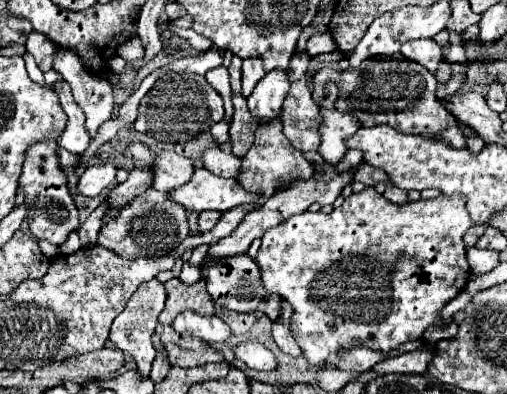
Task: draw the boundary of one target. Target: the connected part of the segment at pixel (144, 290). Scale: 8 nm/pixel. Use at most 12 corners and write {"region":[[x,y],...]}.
{"region":[[158,279],[142,283],[114,319],[112,343],[144,377],[166,301]]}

